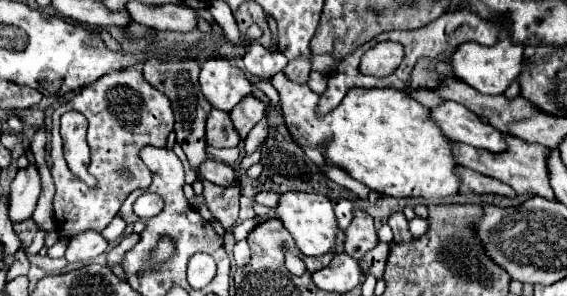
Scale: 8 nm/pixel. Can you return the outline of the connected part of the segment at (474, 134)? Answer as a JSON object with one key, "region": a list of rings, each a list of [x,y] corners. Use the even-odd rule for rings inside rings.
{"region":[[[443,99],[441,105],[429,111],[429,117],[451,141],[463,141],[467,145],[493,153],[505,149],[501,133],[489,123],[483,123],[473,111],[465,109],[465,105],[457,105],[455,101]]]}

